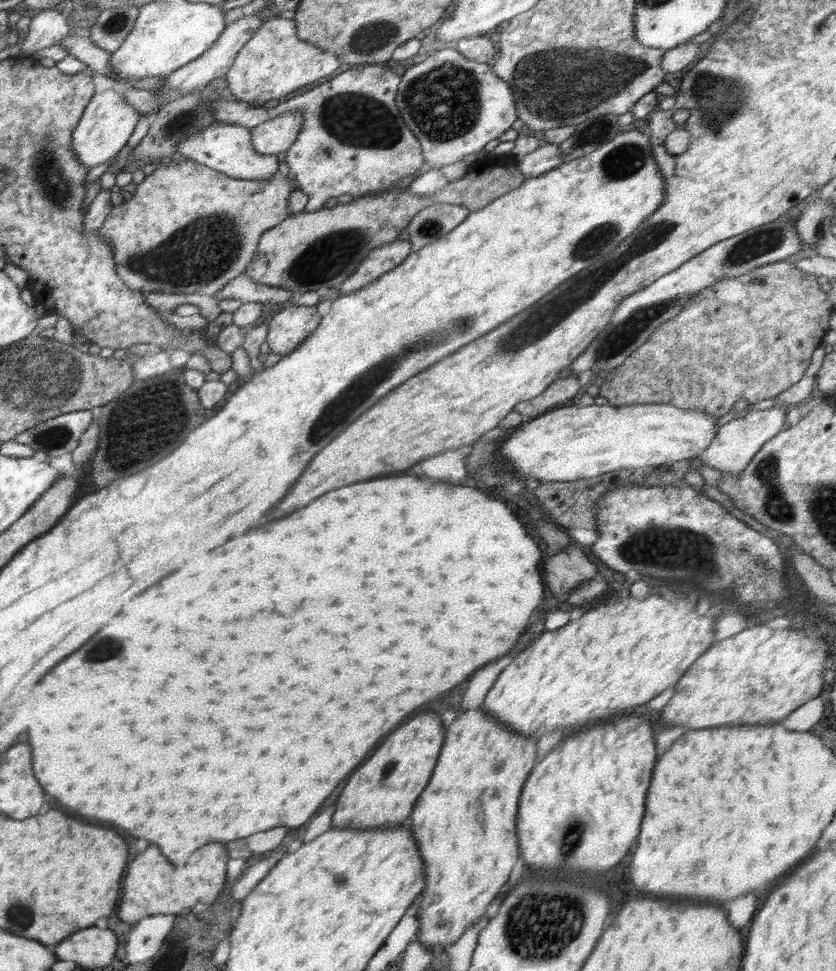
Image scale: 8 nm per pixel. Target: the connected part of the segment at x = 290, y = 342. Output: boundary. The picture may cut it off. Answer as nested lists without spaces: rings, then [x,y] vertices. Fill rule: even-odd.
[[[282,306],[269,323],[266,342],[272,353],[286,356],[296,350],[320,324],[318,306]]]

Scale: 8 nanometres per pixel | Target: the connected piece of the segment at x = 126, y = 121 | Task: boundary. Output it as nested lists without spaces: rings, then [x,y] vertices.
[[[114,90],[96,94],[86,106],[77,128],[73,130],[72,147],[76,151],[76,157],[90,169],[109,161],[129,142],[138,122],[140,122],[140,111],[128,101],[128,98],[125,98],[125,95]]]

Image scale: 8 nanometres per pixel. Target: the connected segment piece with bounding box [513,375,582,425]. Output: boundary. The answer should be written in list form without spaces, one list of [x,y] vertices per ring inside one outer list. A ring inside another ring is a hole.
[[[570,375],[567,378],[556,379],[542,394],[530,400],[518,403],[513,410],[522,418],[522,425],[532,421],[538,414],[552,411],[552,408],[562,407],[564,402],[572,400],[576,392],[580,390],[580,381],[576,376]]]

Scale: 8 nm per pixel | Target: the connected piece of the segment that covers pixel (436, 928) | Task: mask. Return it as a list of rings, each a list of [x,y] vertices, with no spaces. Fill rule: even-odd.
[[[481,706],[466,710],[448,728],[438,762],[408,818],[425,866],[424,890],[415,905],[420,923],[414,938],[423,947],[441,950],[454,944],[488,910],[502,890],[502,884],[510,878],[516,856],[519,856],[515,820],[524,783],[536,766],[537,742],[538,738],[515,732],[497,722]]]

